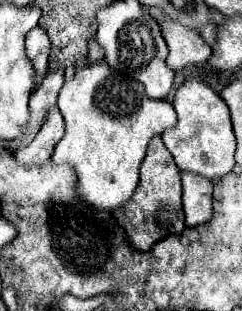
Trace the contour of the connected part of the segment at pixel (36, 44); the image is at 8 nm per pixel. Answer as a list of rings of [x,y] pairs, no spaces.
[[[39,26],[27,34],[25,48],[27,48],[27,56],[35,68],[35,74],[47,74],[51,42],[49,42],[49,36],[45,32],[41,32]]]

